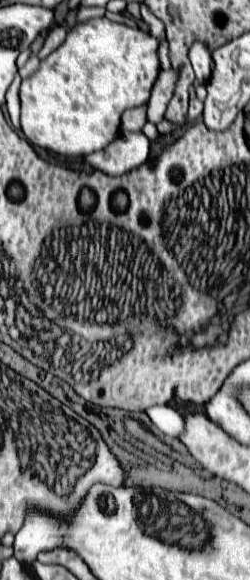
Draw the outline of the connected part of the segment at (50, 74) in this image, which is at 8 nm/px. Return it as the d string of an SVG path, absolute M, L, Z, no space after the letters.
M105 17L79 23L67 35L65 43L43 59L39 69L21 83L21 131L25 139L35 147L65 157L85 157L105 149L119 133L121 113L149 101L151 87L161 71L157 49L159 39L141 29L131 29Z

